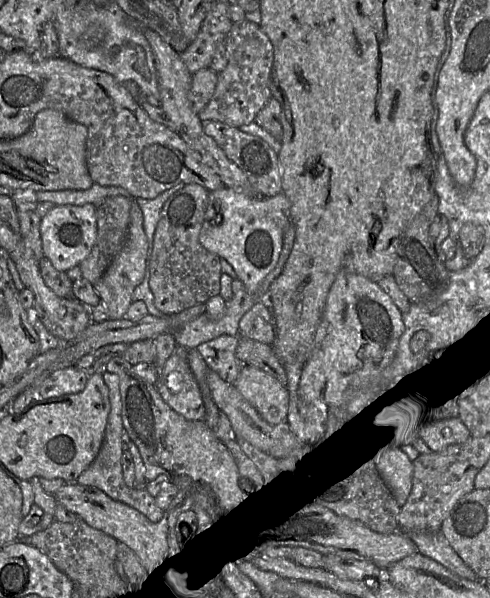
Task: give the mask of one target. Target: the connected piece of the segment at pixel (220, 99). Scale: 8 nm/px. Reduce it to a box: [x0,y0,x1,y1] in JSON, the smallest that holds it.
[198,19,273,127]

